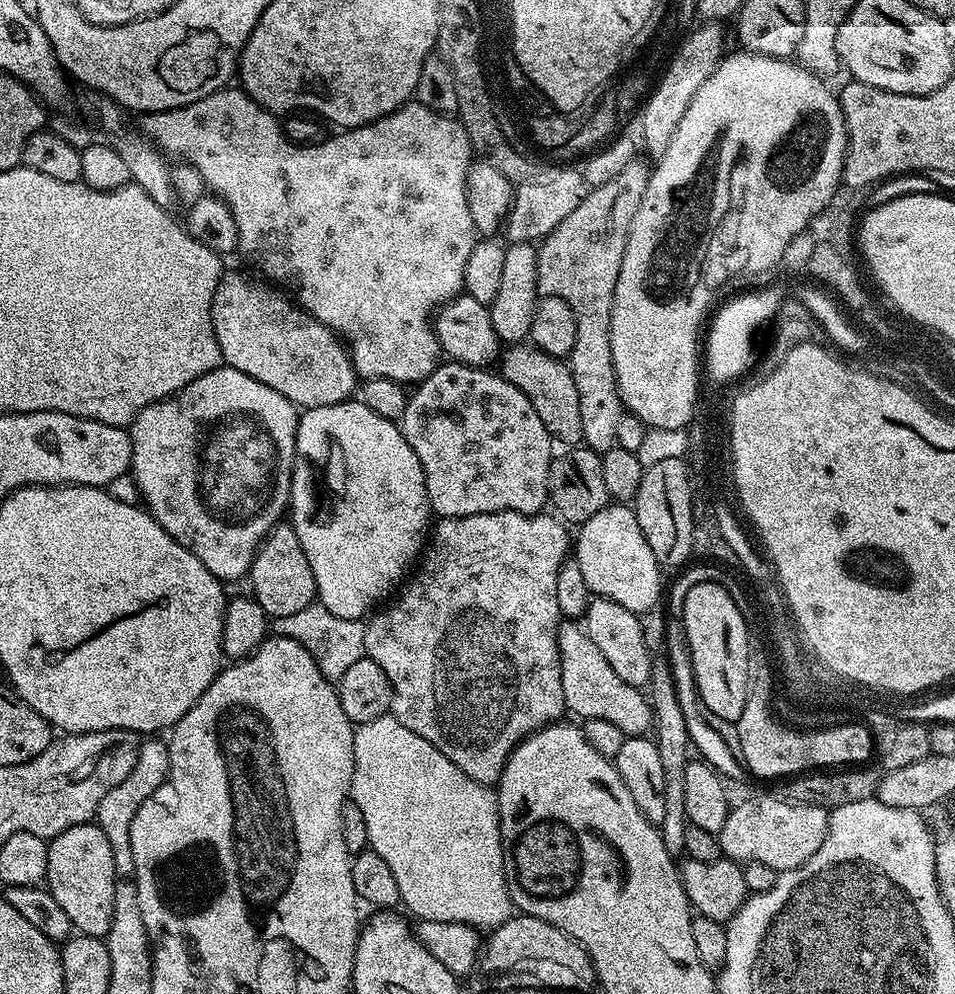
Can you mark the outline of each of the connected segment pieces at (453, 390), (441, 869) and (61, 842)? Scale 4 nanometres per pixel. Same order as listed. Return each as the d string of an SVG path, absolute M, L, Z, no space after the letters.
M441 363L415 385L409 395L403 418L398 421L410 450L418 458L426 478L428 506L437 517L469 516L491 512L521 512L534 516L545 511L549 503L548 475L554 459L554 439L538 418L530 398L487 367Z
M390 714L359 725L355 733L350 800L362 810L362 818L366 818L368 848L382 854L386 866L394 873L400 904L408 907L417 921L462 922L477 930L495 930L507 922L513 915L514 905L504 873L504 847L495 791L462 774L442 750L414 734L414 730L406 730L406 726Z
M89 822L62 830L62 834L52 837L47 845L45 877L48 893L62 905L79 935L107 937L114 918L114 890L118 877L114 850L110 850L106 834L102 834L97 824Z

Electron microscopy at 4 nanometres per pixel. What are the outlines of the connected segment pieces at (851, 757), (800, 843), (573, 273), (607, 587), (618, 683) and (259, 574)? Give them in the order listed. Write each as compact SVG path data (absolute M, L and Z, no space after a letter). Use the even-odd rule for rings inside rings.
M757 675L755 682L755 695L746 701L747 710L742 710L742 718L735 720L738 730L738 739L742 742L742 750L746 753L746 758L742 761L745 769L756 776L761 776L764 780L779 781L781 778L791 778L797 774L803 774L809 770L832 770L837 766L860 766L871 761L874 756L874 745L872 742L872 731L863 723L848 724L842 722L836 731L820 732L820 735L799 736L796 733L784 732L783 728L777 727L769 719L768 712L765 711L765 691L766 678Z
M775 794L769 796L752 796L741 804L733 803L728 809L726 826L718 834L720 848L725 857L737 862L761 863L770 866L777 874L788 872L806 863L813 854L822 846L822 842L828 833L829 809L820 808L817 804L791 804L788 800L782 800Z
M632 160L630 166L626 166L617 177L610 178L610 182L602 182L602 186L589 190L586 198L582 198L582 203L563 222L558 222L550 235L538 244L540 296L562 298L576 315L578 338L574 342L570 367L581 406L582 440L587 447L601 454L616 444L618 422L622 422L626 415L616 385L610 334L622 254L626 254L626 242L630 238L634 214L638 214L642 194L646 194L650 168L642 160Z
M609 503L594 518L579 525L577 532L580 533L574 536L574 559L593 597L618 602L618 606L626 606L626 610L637 614L645 614L659 602L662 566L654 558L636 513L627 503Z
M561 623L556 631L556 641L560 655L564 706L569 713L580 716L581 721L603 718L618 726L618 730L622 730L625 737L644 736L647 728L649 731L653 727L652 707L648 705L647 695L641 689L622 682L622 678L614 674L602 650L598 650L598 646L590 642L587 632L579 623Z
M281 522L269 530L252 560L250 575L253 580L252 595L269 618L284 618L317 603L314 570L310 570L310 562L306 562L302 542L298 542L298 534L291 523Z

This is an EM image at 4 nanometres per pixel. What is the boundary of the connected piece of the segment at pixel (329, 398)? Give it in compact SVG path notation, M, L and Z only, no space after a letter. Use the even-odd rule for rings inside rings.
M228 270L218 282L218 290L214 290L212 321L218 346L222 350L223 363L234 370L242 370L242 374L250 374L250 378L258 382L266 382L270 390L278 390L282 398L286 398L300 410L334 406L349 399L357 391L358 377L352 365L351 355L338 339L337 333L314 319L271 283L256 280L251 280L240 272Z

